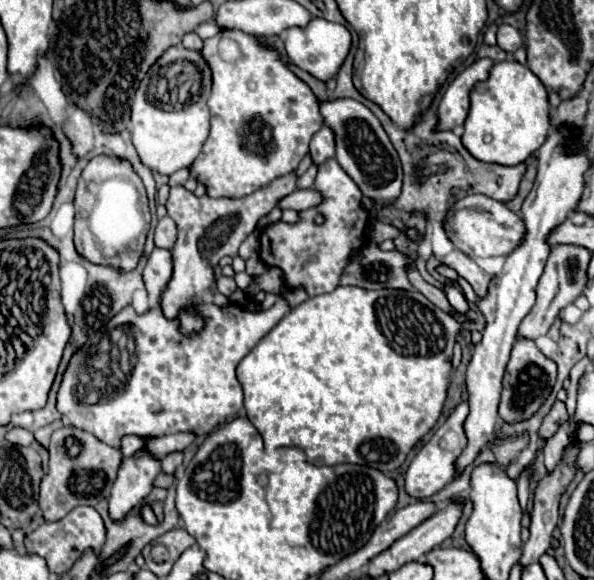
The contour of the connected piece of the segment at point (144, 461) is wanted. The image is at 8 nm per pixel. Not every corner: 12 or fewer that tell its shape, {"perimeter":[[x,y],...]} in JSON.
{"perimeter":[[147,450],[125,458],[109,498],[115,522],[141,506],[161,472]]}

